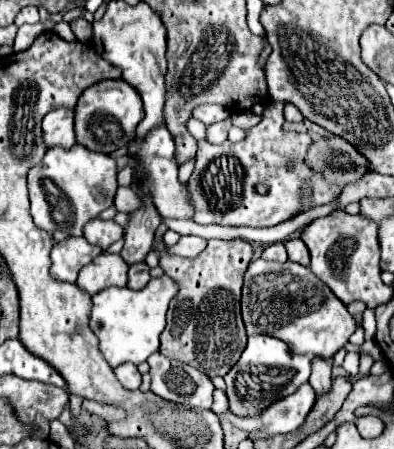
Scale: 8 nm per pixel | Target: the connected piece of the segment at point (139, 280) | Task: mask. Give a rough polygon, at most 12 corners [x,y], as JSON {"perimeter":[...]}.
{"perimeter":[[144,262],[128,270],[128,288],[140,290],[148,284],[150,274]]}

